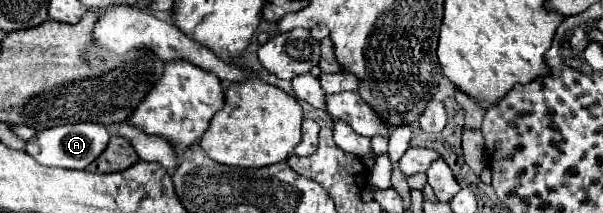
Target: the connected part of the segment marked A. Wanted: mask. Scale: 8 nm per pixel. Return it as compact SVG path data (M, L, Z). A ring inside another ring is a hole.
M93 123L59 125L59 127L45 129L37 133L33 139L29 139L27 153L41 165L63 167L63 169L85 169L103 153L103 149L107 147L107 141L109 141L109 133L103 125L93 125Z

